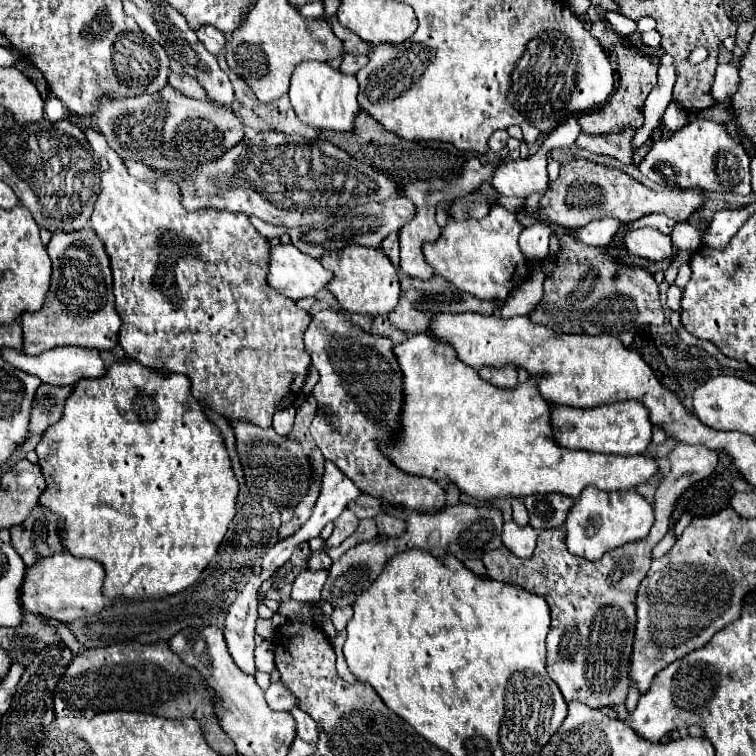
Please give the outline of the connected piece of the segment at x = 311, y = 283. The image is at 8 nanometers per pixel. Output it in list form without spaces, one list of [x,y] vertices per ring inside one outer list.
[[[278,245],[270,251],[270,285],[294,301],[314,297],[332,277],[318,259],[294,245]]]

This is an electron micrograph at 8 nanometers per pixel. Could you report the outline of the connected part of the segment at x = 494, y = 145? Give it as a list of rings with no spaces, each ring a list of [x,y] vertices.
[[[496,131],[496,133],[490,137],[490,141],[488,141],[488,151],[492,151],[492,153],[504,151],[506,141],[508,141],[508,133],[506,133],[506,131]]]

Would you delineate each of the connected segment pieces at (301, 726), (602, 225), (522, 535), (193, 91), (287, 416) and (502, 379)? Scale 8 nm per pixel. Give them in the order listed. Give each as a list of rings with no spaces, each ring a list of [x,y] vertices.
[[[294,709],[290,711],[294,721],[296,721],[296,731],[298,737],[306,743],[318,743],[318,723],[314,719],[310,719],[310,715],[306,715],[302,709]]]
[[[602,219],[602,221],[594,221],[588,223],[582,229],[570,229],[574,235],[578,235],[580,239],[584,239],[584,243],[590,245],[608,245],[610,237],[618,231],[622,223],[618,223],[616,219]]]
[[[508,521],[502,531],[504,545],[518,557],[532,555],[534,545],[536,545],[536,537],[538,537],[538,531],[534,527],[532,529],[528,525],[522,527],[516,521]]]
[[[170,73],[168,83],[170,83],[174,89],[180,89],[182,93],[188,93],[188,95],[192,95],[192,97],[196,97],[196,99],[206,97],[204,87],[202,87],[194,77],[190,77],[190,75],[186,75],[186,73],[182,73],[182,75]]]
[[[288,407],[288,409],[278,411],[278,415],[274,415],[272,427],[274,427],[274,431],[278,435],[288,437],[288,433],[292,431],[292,425],[294,425],[294,413],[296,413],[296,409],[294,407]]]
[[[506,363],[504,367],[480,367],[478,373],[484,381],[498,387],[514,387],[518,381],[518,373],[512,363]]]

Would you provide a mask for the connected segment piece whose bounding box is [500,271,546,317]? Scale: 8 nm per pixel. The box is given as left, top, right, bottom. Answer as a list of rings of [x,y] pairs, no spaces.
[[[538,271],[532,273],[530,277],[526,277],[518,287],[514,287],[512,295],[504,301],[500,315],[502,317],[516,317],[516,315],[528,315],[536,303],[542,297],[542,281],[544,281],[546,273]]]

